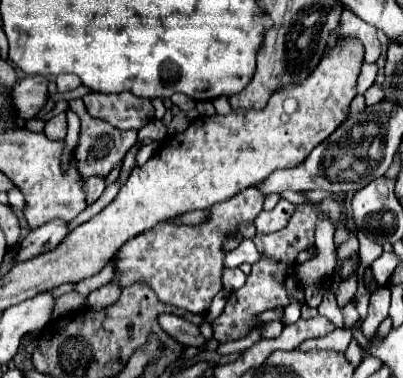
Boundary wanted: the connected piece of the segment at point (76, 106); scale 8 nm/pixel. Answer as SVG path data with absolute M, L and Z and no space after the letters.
M73 99L69 101L69 109L75 111L81 119L81 137L79 137L79 143L77 143L77 149L75 149L75 157L79 161L77 169L83 177L91 177L91 175L109 175L109 171L123 161L125 153L137 143L137 131L131 129L131 131L121 131L121 129L115 129L111 123L103 121L103 119L97 119L97 117L91 117L83 105L81 99Z

